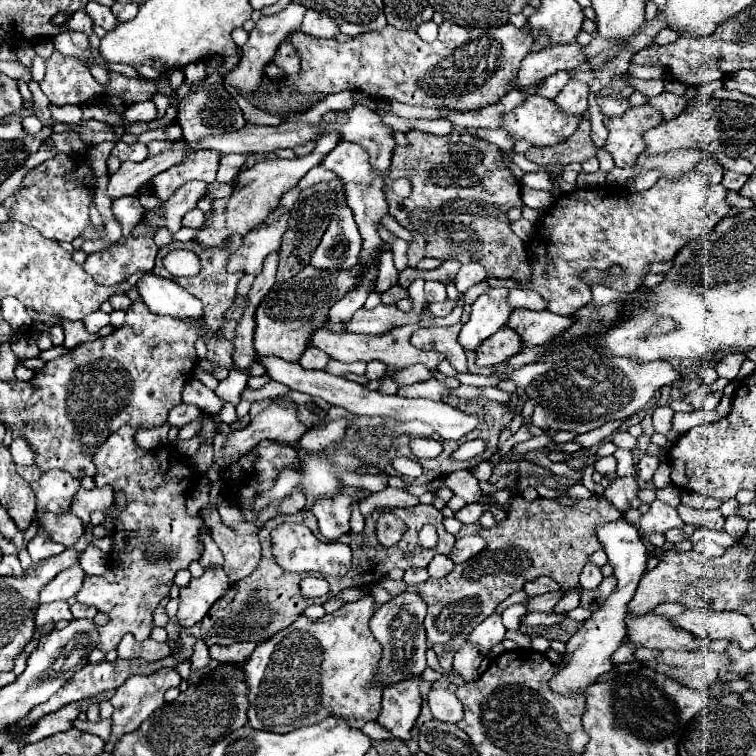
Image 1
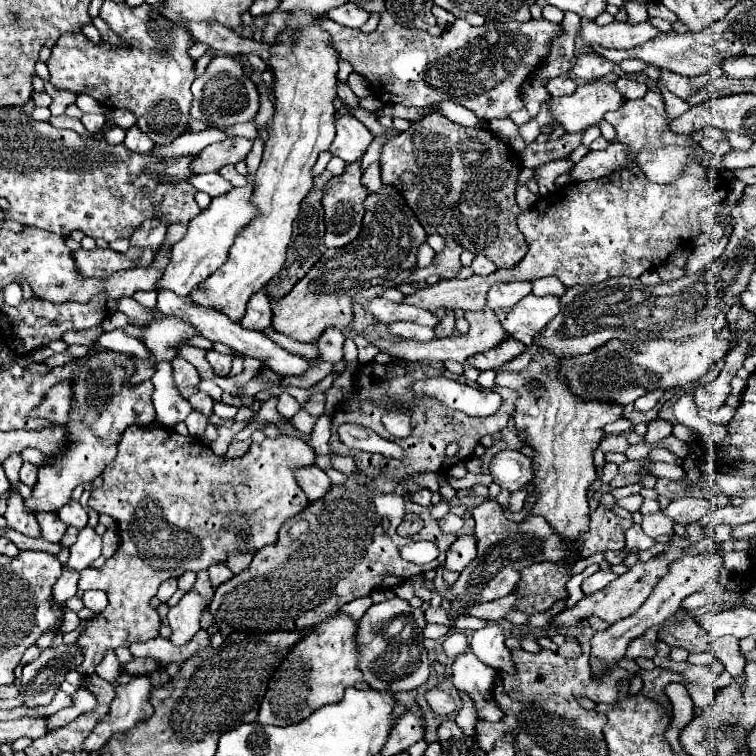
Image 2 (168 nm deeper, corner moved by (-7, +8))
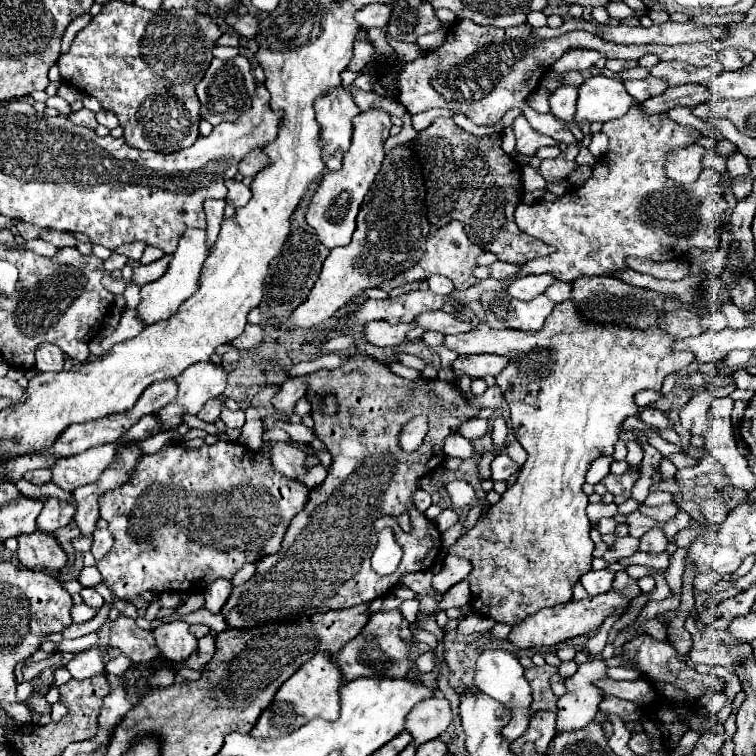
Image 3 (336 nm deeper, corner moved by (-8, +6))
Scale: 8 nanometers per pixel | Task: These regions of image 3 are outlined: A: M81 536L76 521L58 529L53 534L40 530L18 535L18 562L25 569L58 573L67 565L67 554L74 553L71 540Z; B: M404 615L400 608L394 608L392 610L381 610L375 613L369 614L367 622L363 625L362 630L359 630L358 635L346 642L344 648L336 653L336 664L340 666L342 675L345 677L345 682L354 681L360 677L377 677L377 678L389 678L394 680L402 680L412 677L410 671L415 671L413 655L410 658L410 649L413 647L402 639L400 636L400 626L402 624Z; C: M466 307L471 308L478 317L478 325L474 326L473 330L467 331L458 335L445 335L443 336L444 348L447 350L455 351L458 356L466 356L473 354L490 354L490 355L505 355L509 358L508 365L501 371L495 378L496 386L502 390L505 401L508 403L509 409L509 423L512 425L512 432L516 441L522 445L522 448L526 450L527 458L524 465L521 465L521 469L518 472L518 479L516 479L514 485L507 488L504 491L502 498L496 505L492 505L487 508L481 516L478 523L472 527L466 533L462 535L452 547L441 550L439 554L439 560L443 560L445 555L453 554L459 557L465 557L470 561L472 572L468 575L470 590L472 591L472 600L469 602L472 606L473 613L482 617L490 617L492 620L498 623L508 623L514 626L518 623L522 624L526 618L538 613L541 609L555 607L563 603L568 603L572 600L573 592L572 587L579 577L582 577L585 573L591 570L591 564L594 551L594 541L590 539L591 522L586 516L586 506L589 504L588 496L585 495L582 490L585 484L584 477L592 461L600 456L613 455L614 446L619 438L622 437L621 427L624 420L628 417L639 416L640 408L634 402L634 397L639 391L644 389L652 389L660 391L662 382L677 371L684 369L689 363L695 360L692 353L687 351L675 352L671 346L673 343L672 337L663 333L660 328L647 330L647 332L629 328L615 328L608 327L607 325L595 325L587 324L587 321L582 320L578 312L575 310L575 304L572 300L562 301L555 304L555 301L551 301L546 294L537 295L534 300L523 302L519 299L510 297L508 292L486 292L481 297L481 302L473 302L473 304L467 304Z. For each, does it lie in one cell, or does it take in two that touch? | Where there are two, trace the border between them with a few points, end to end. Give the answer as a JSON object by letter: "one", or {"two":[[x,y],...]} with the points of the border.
{"A":{"two":[[53,534],[57,542],[67,553]]},"B":"one","C":{"two":[[481,301],[486,322],[490,326],[520,330],[539,328],[555,304]]}}

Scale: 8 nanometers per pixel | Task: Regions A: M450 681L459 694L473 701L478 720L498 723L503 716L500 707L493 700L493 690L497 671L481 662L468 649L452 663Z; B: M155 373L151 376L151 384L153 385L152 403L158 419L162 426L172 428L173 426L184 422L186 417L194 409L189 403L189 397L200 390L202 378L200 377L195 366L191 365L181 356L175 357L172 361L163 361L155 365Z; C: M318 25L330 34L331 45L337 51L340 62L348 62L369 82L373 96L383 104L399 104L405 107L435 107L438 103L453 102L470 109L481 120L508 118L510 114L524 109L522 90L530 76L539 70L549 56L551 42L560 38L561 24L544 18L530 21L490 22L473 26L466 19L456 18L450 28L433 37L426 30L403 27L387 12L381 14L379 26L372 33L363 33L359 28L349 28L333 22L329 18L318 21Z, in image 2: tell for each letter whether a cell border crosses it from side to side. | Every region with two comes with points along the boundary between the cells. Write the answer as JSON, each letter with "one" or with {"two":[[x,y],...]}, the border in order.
{"A":"one","B":{"two":[[170,361],[173,380],[178,391],[183,397],[188,399]]},"C":"one"}

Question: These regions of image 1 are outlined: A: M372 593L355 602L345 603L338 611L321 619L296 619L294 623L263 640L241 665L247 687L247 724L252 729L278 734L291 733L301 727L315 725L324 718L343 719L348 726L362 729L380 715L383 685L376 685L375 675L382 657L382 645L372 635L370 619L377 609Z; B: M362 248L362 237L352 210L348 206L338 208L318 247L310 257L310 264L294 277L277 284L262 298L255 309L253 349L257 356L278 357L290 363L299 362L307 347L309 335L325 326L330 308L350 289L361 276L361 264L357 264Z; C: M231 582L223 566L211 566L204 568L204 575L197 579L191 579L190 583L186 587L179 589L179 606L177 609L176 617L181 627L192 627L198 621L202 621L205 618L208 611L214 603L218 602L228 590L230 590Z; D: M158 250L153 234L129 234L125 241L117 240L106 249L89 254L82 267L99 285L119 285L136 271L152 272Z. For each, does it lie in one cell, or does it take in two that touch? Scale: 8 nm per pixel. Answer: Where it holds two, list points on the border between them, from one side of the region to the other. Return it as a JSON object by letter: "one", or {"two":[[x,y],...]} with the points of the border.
{"A":"one","B":{"two":[[310,264],[330,271],[344,270],[356,265]]},"C":"one","D":"one"}

